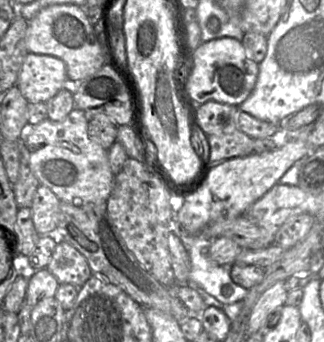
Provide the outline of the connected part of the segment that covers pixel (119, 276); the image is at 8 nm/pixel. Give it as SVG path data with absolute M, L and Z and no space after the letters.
M61 202L57 233L54 235L68 242L81 253L93 274L122 289L142 307L164 312L178 322L192 315L172 289L161 284L150 274L127 248L107 214L107 202L81 206Z

